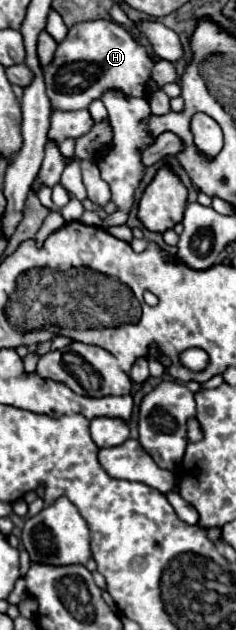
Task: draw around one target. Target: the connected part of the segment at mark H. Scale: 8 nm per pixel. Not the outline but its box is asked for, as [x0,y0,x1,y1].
[49,18,153,110]

